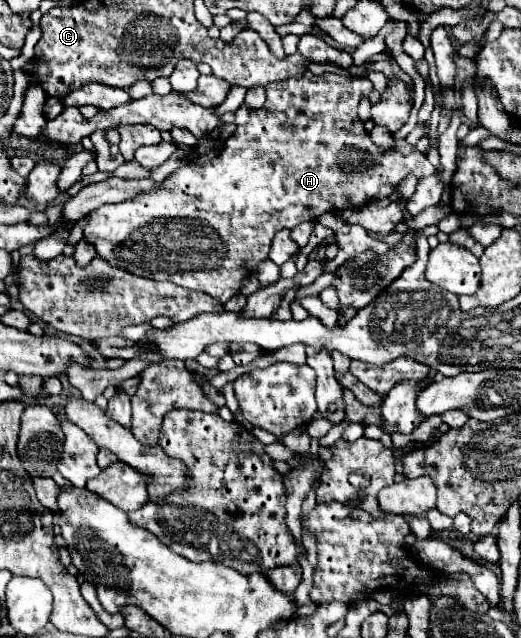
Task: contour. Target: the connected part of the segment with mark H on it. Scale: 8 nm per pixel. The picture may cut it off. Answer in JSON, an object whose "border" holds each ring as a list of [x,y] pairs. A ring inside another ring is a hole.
{"border":[[[308,72],[268,84],[266,96],[282,98],[282,110],[252,110],[248,124],[236,128],[224,142],[222,154],[208,166],[186,162],[152,192],[90,212],[84,238],[92,242],[96,252],[112,266],[152,280],[170,280],[178,286],[206,292],[222,304],[228,302],[240,292],[242,278],[248,278],[252,270],[256,270],[254,266],[268,258],[270,242],[280,228],[294,228],[324,212],[340,214],[350,208],[362,208],[376,200],[382,184],[398,186],[408,174],[426,178],[436,172],[422,152],[406,146],[406,140],[396,140],[390,150],[372,142],[364,122],[358,118],[358,104],[362,96],[368,98],[370,94],[372,82],[368,78],[334,72],[320,76]]]}

